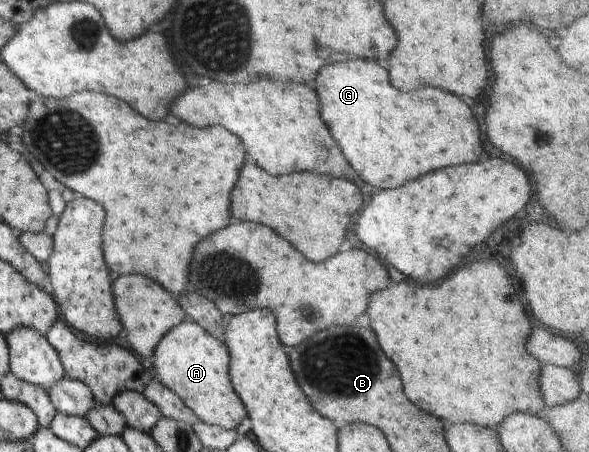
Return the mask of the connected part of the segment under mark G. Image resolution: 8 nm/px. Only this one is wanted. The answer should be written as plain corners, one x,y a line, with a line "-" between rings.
351,60
325,66
315,78
315,92
321,102
321,118
331,130
353,170
375,188
399,188
437,168
477,162
481,154
479,126
469,106
455,94
437,88
419,88
417,92
399,92
389,84
387,70
369,60

